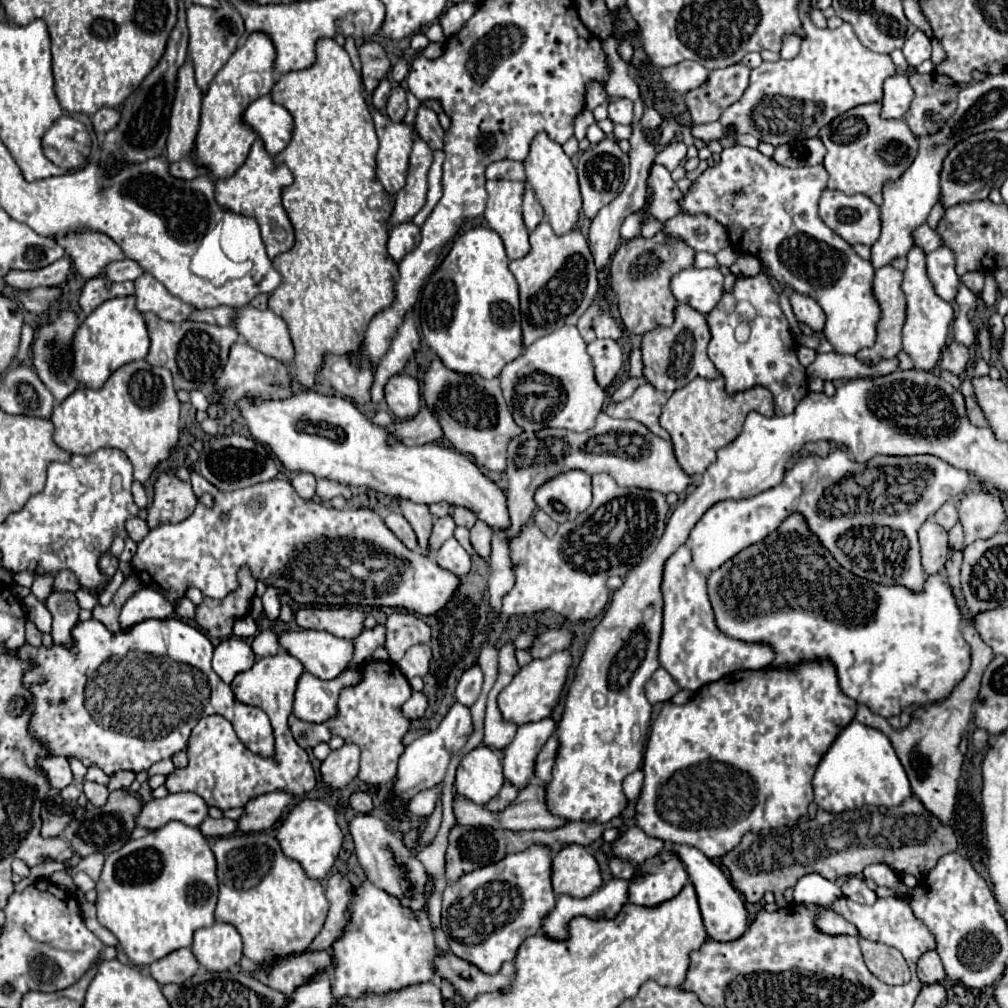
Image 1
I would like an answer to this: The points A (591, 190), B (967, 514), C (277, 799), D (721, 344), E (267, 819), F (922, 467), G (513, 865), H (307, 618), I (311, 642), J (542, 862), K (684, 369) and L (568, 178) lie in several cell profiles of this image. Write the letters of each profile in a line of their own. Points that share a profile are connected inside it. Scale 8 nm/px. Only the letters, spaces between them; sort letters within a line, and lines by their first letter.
A
B
C E
D
F
G J
H
I
K
L

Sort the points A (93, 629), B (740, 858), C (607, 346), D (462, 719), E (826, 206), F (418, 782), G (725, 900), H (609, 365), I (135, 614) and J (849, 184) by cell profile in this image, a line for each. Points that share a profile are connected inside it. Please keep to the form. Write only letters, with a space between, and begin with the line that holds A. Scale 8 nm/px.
A
B
C H
D F
E
G
I
J

